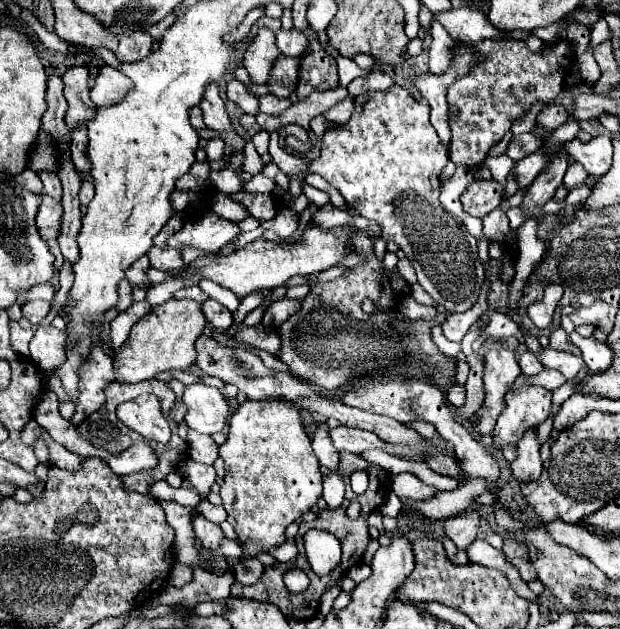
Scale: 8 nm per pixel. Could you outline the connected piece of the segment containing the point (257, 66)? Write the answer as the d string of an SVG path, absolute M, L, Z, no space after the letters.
M260 27L258 35L250 41L242 63L244 63L250 79L258 85L264 85L268 81L268 73L270 73L274 59L280 55L282 53L274 45L274 33L268 27Z

